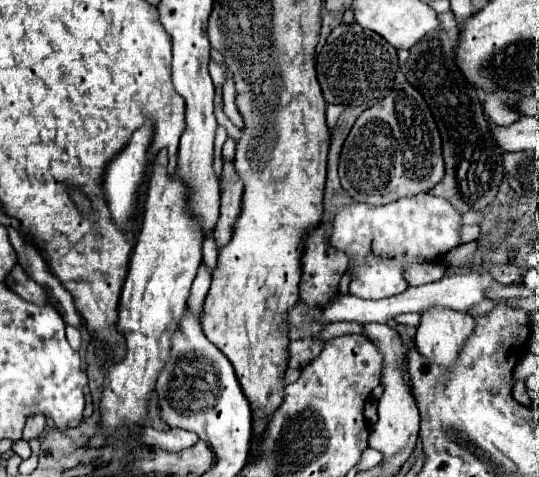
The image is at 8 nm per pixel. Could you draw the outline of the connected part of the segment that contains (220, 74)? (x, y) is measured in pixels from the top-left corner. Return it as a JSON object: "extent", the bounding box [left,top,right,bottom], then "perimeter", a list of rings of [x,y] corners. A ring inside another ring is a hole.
{"extent":[209,59,227,89],"perimeter":[[[213,59],[209,61],[209,75],[211,75],[215,87],[219,87],[219,89],[221,89],[223,83],[227,81],[227,73],[225,73],[225,69],[223,69],[219,63],[215,63]]]}

